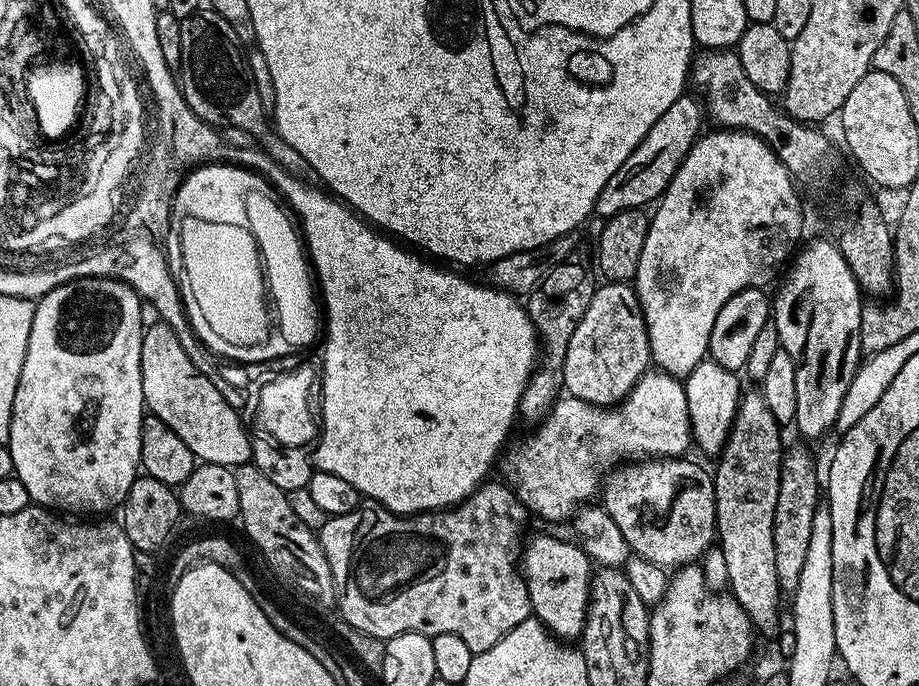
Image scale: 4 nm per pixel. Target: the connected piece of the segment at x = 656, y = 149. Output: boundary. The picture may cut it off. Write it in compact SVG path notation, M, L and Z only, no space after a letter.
M685 94L677 98L674 106L670 106L666 114L662 114L662 118L654 122L654 126L650 126L646 138L642 138L634 154L630 154L630 158L626 158L617 173L602 186L593 208L597 217L600 215L600 218L605 220L622 210L644 208L650 202L655 203L663 195L680 164L688 157L688 151L700 139L700 127L706 124L706 112L701 101L691 95Z

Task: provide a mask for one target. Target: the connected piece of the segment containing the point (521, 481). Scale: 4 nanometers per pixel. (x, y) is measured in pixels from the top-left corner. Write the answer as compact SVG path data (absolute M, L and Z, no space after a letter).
M649 370L644 373L644 376L636 383L632 393L624 399L620 404L611 408L600 408L596 404L587 404L575 398L560 398L550 409L548 416L543 424L539 424L532 432L533 436L528 436L512 453L509 451L508 456L508 472L512 475L510 479L511 487L516 493L516 497L522 501L524 507L528 509L533 517L541 516L544 520L568 520L571 521L575 517L578 509L581 506L587 505L588 500L592 495L599 493L602 488L602 481L605 479L606 473L625 463L636 462L641 458L680 458L685 455L684 452L693 443L692 427L690 426L690 418L688 417L688 407L686 406L686 394L684 393L684 385L675 376L671 376L669 372L659 370Z

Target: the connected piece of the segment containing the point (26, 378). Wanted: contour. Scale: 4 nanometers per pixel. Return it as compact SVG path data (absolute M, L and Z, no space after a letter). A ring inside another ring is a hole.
M84 274L58 285L35 301L34 326L30 326L26 362L22 362L22 374L14 394L14 414L7 443L13 473L22 486L26 486L33 505L64 514L108 514L111 508L119 509L123 505L130 486L136 481L146 415L140 365L146 319L140 309L141 293L130 285L119 279ZM74 406L78 412L88 412L84 418L88 416L90 436L98 436L98 428L110 428L110 436L124 436L118 438L118 446L92 452L64 452L64 448L52 448L52 436L60 436L58 432L74 432Z

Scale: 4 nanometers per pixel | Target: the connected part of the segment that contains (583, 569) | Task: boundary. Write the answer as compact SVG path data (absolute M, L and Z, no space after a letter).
M536 536L530 540L522 552L522 571L530 594L532 616L561 641L575 641L583 634L594 565L577 543L570 544L556 536Z

